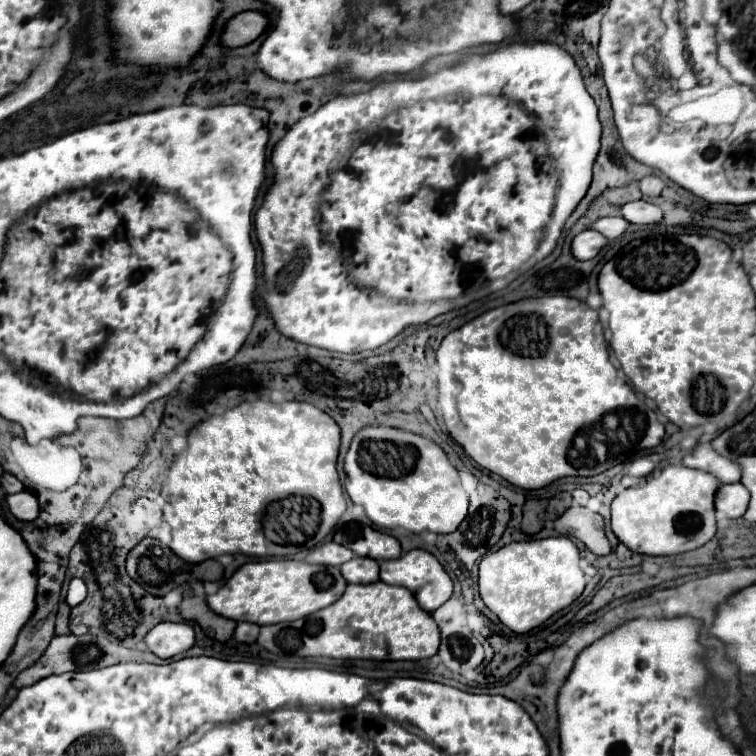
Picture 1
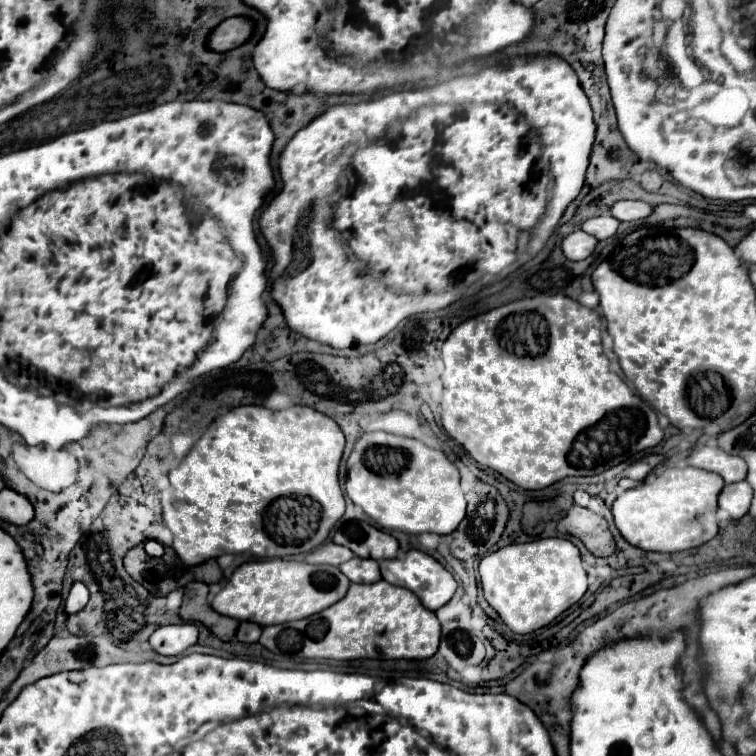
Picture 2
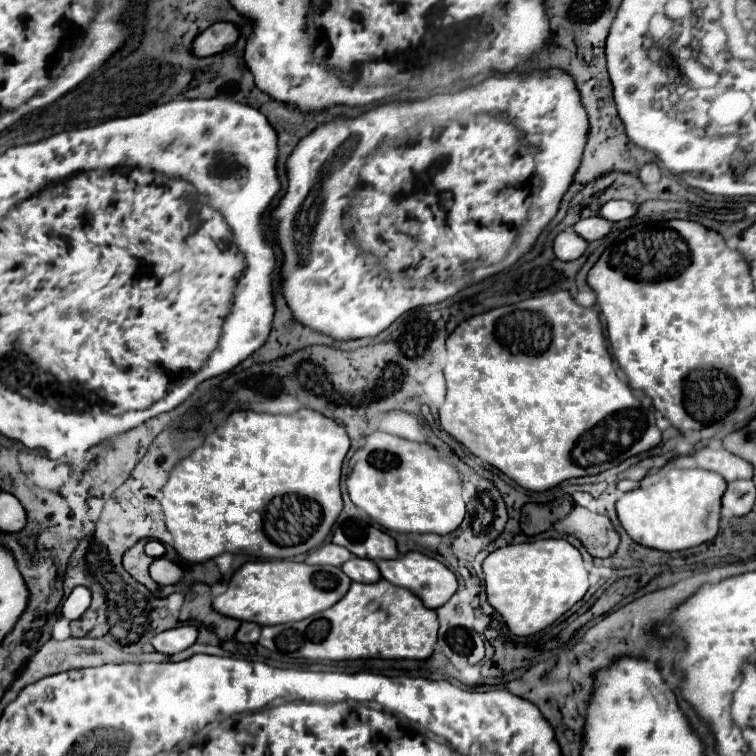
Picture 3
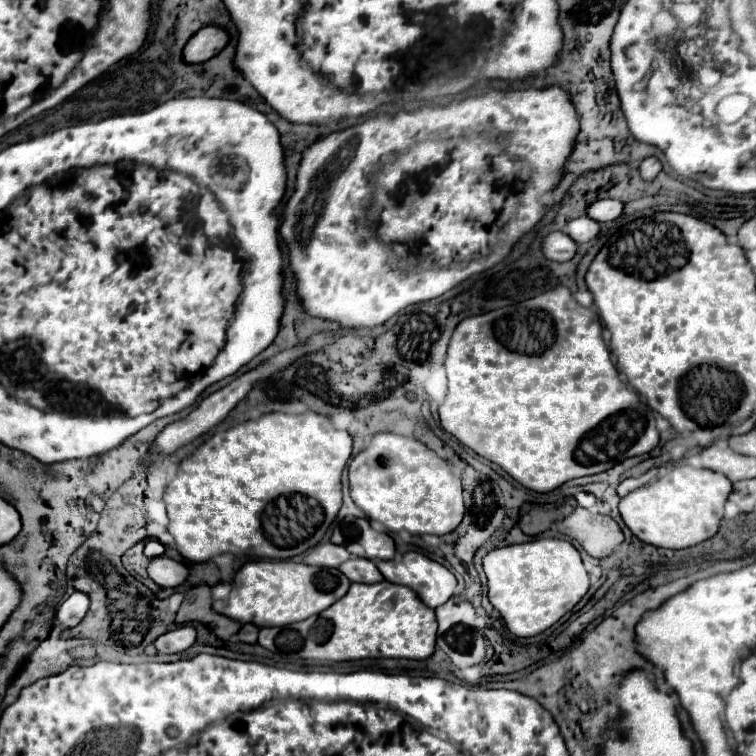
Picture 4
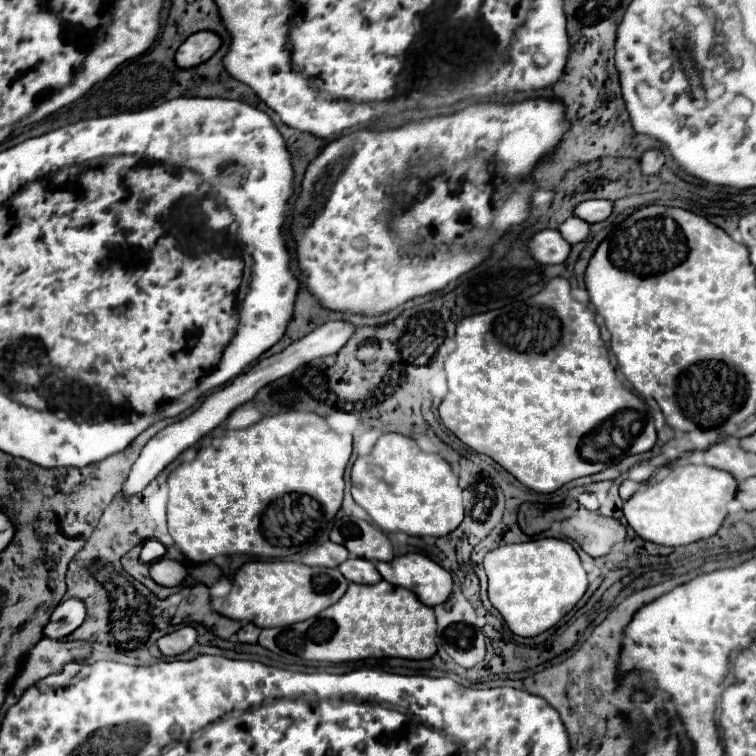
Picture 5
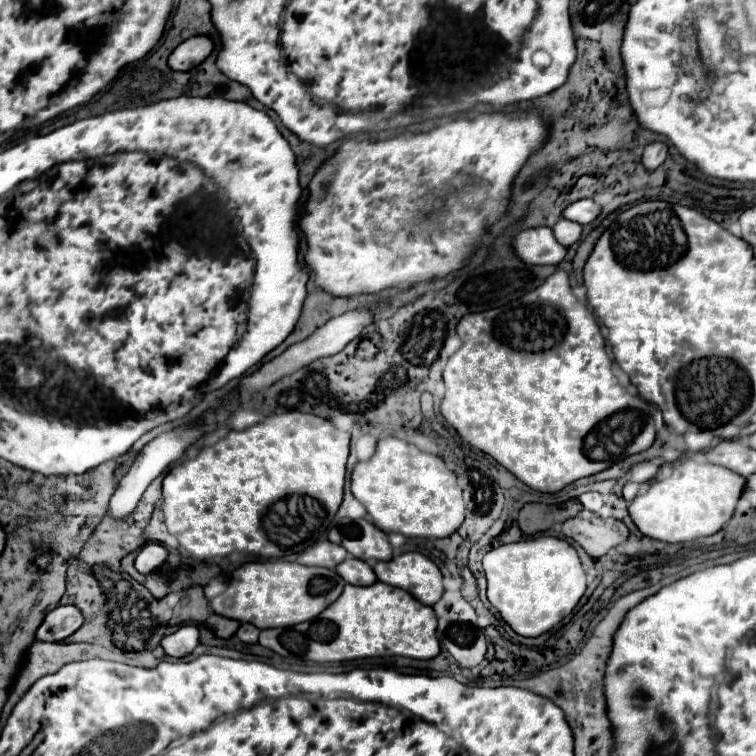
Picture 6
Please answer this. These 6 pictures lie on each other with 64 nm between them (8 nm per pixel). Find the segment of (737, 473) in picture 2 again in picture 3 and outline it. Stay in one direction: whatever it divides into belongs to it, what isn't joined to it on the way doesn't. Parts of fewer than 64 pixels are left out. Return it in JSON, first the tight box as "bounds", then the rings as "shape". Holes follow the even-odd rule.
{"bounds":[694,446,754,490],"shape":[[[702,446],[698,452],[694,452],[694,458],[698,462],[698,468],[722,474],[726,478],[726,490],[728,490],[730,482],[742,480],[742,478],[752,478],[752,474],[754,474],[754,466],[748,460],[734,456],[726,448]]]}

